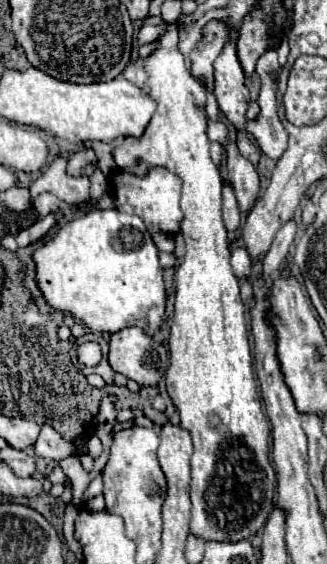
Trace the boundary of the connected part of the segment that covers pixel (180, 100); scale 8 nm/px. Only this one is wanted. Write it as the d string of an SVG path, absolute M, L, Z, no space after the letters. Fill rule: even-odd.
M169 27L169 31L159 37L159 49L151 53L151 57L147 59L145 63L145 71L149 75L149 95L157 101L157 111L155 111L155 117L151 119L151 125L145 129L143 137L139 141L131 141L131 137L125 137L125 139L119 139L115 145L115 163L119 169L131 173L131 175L137 175L137 177L145 177L151 169L155 167L165 167L169 169L171 173L175 173L181 181L183 181L183 191L181 191L181 211L183 211L183 221L181 221L181 235L185 239L185 245L187 245L187 253L181 261L181 265L177 267L177 275L175 275L175 287L177 287L177 301L175 301L175 313L173 313L173 325L171 325L171 339L169 339L169 353L171 353L171 361L169 361L169 369L167 369L167 393L179 413L179 419L181 419L181 427L189 431L191 439L193 439L193 457L191 457L191 503L193 503L193 509L191 509L191 535L195 537L201 537L203 541L243 541L243 539L249 539L251 535L255 535L267 521L267 515L269 515L269 509L273 509L273 491L275 491L275 485L277 485L277 477L275 477L275 471L269 463L269 437L271 437L271 425L267 421L267 415L263 413L261 409L261 397L257 393L257 383L255 383L255 377L253 377L253 357L251 357L251 349L249 349L249 335L247 335L247 323L245 323L245 305L241 301L241 295L239 295L239 283L237 283L237 277L235 273L231 271L231 253L229 253L229 243L227 243L227 229L223 225L223 219L221 219L221 189L223 189L223 183L221 183L221 175L219 175L219 169L211 163L211 157L209 157L209 141L207 141L207 135L205 135L205 111L203 111L203 105L205 105L205 89L193 79L193 75L185 69L185 61L183 61L183 55L177 51L177 29L175 27Z

